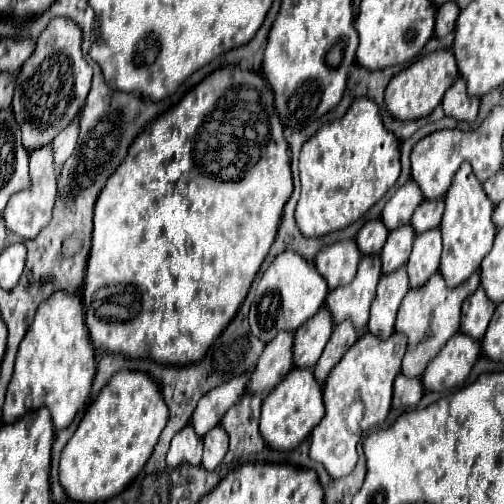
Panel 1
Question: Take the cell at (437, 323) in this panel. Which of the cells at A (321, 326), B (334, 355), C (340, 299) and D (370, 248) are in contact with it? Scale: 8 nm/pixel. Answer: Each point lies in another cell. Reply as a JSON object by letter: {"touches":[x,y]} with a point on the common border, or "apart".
{"A":"apart","B":"apart","C":"apart","D":"apart"}

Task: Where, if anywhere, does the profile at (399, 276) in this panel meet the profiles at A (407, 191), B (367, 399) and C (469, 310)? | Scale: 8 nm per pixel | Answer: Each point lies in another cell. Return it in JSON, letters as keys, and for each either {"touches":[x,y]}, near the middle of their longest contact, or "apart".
{"A":"apart","B":{"touches":[379,336]},"C":"apart"}

